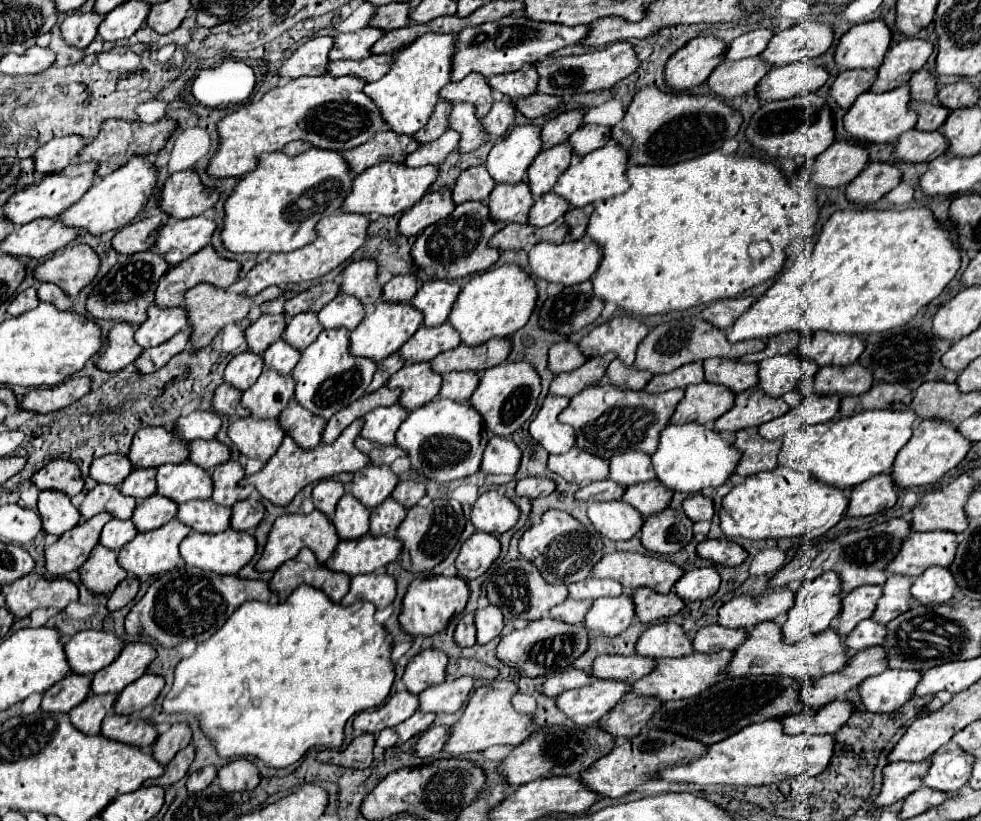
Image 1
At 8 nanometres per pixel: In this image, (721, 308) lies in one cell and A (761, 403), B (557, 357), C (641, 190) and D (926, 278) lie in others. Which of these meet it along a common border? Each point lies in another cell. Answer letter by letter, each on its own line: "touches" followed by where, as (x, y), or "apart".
A: apart
B: apart
C: touches (725, 298)
D: touches (739, 315)

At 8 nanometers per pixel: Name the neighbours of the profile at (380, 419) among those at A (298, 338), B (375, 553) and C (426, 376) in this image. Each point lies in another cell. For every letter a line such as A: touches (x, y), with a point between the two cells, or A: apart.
A: apart
B: apart
C: touches (403, 407)

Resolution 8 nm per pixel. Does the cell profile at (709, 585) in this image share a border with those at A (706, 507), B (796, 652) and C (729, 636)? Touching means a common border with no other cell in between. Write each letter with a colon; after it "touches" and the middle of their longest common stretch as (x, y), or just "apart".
A: apart
B: apart
C: apart

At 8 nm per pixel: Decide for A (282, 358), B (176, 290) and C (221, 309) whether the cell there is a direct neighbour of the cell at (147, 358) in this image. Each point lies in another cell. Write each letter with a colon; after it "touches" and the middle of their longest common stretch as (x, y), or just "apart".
A: apart
B: apart
C: touches (189, 334)

